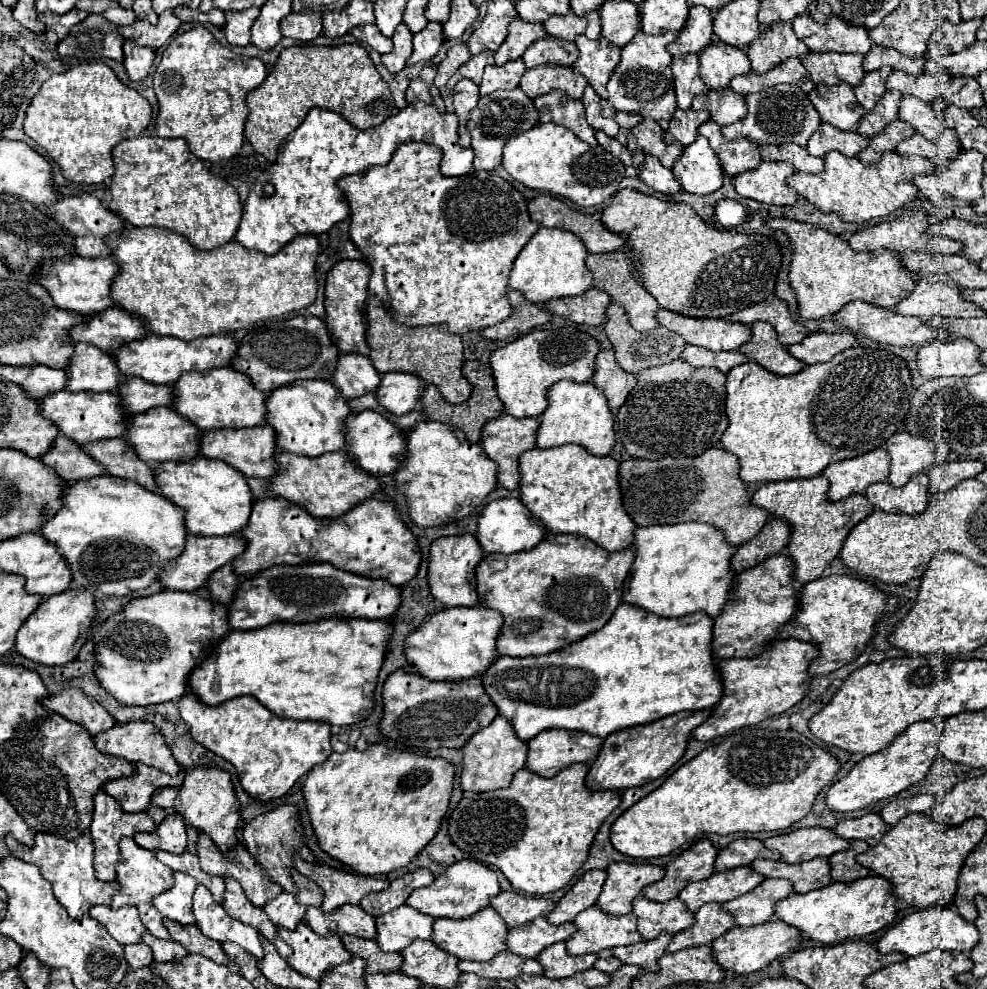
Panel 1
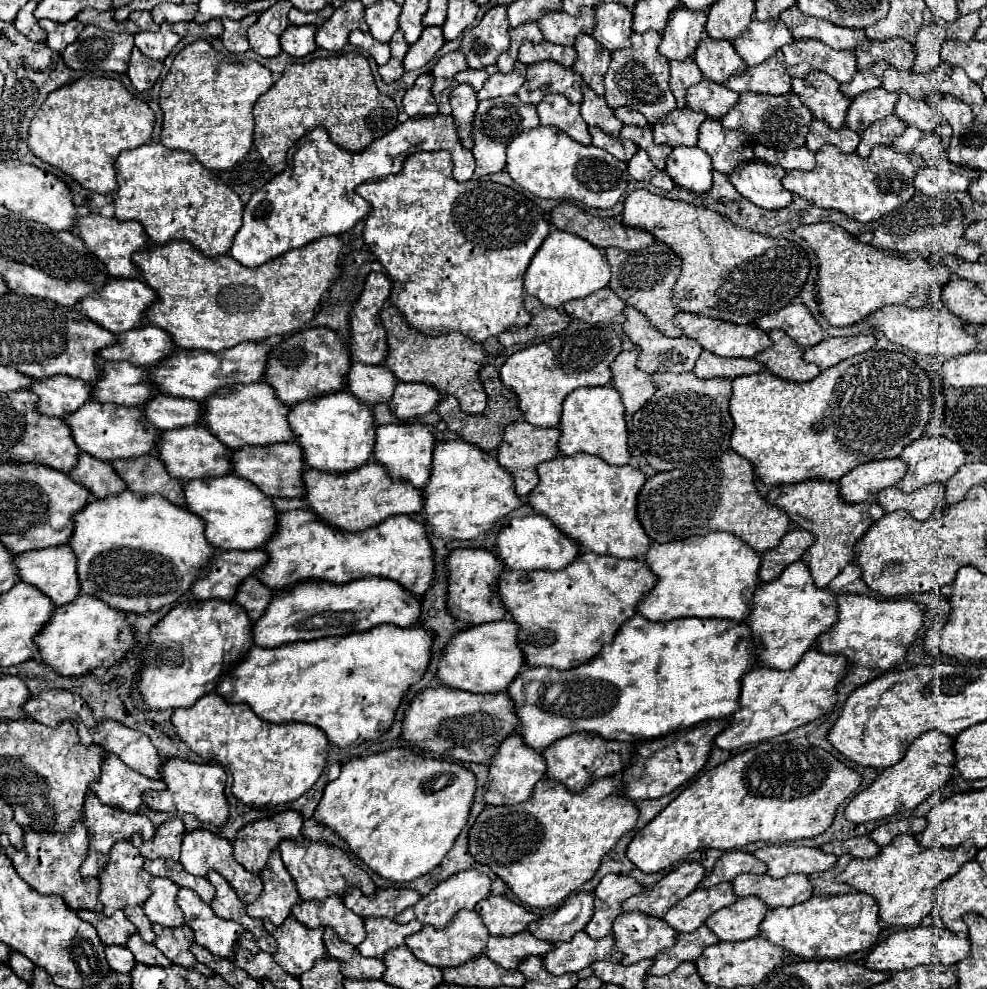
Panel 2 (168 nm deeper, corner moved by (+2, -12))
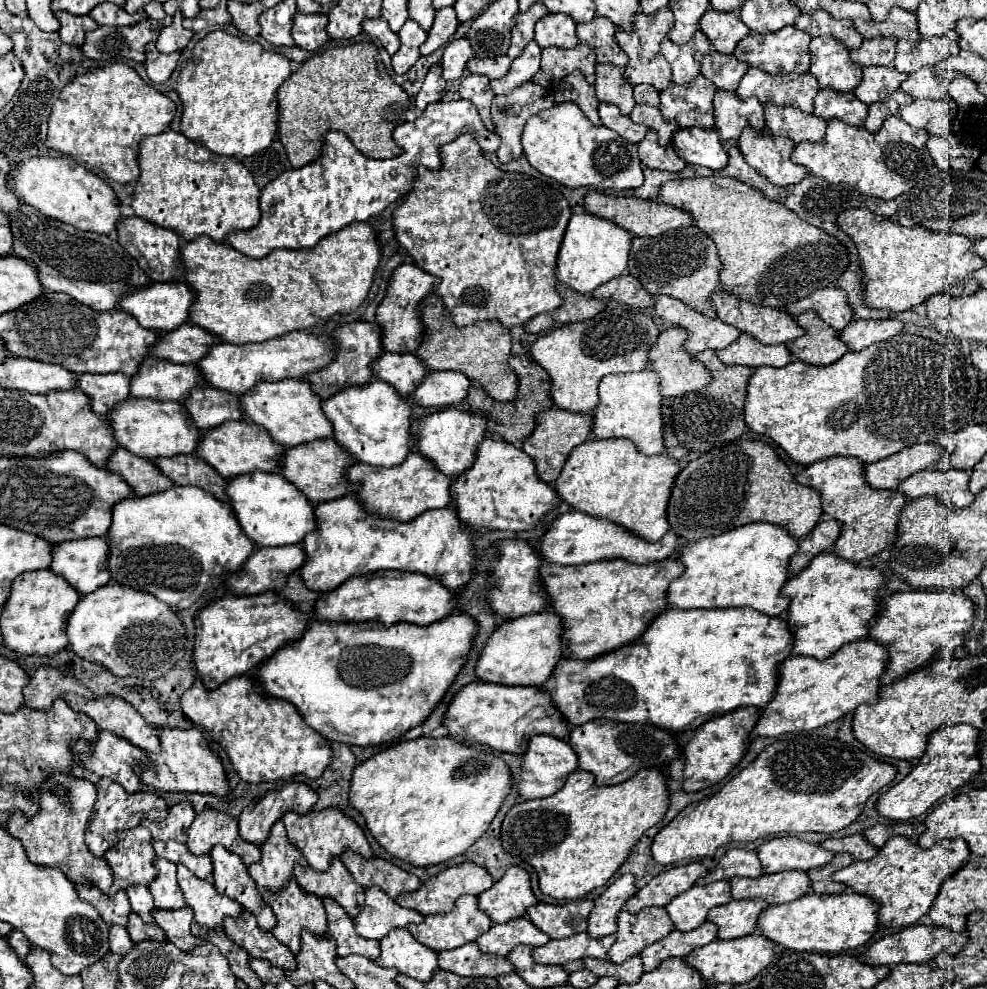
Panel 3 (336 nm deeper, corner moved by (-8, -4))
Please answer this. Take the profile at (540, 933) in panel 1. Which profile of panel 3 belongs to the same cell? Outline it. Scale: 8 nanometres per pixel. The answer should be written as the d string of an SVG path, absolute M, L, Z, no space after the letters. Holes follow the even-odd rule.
M517 918L515 922L507 922L503 926L493 924L489 932L477 938L477 944L483 952L495 954L495 956L507 956L515 946L529 944L529 946L543 946L551 938L541 932L537 926L533 926L527 918Z

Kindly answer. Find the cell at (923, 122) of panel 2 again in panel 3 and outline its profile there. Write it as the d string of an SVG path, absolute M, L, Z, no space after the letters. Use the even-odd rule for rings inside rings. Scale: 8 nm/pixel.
M925 66L923 70L917 70L915 74L909 74L907 80L901 86L903 92L907 92L913 98L929 98L929 100L943 100L947 96L945 86L937 80L933 66Z

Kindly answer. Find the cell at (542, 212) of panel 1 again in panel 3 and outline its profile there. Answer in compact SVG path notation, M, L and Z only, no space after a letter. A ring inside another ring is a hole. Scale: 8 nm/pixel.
M589 190L583 198L583 208L587 214L597 216L597 218L605 218L613 224L623 226L627 232L631 230L633 236L659 236L667 230L673 228L683 228L691 224L691 216L683 214L683 210L675 210L671 206L663 206L657 202L647 202L641 198L617 198L617 196L605 196L597 190Z

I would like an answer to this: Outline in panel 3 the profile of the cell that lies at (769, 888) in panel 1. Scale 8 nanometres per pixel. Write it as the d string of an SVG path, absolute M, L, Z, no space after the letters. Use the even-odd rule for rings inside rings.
M747 898L747 900L731 900L729 904L715 906L707 920L719 926L719 938L733 940L739 936L749 936L757 928L759 914L769 904L761 898Z

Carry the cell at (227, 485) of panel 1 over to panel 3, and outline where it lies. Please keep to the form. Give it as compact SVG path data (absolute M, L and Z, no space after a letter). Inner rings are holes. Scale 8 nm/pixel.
M253 472L241 474L225 484L225 492L233 506L233 514L245 532L257 546L287 546L299 544L305 534L309 534L315 526L313 520L313 504L281 474L271 472Z

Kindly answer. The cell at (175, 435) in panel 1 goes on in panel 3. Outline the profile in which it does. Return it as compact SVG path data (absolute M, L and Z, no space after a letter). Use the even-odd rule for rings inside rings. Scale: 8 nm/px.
M229 420L217 428L201 432L197 448L195 448L195 454L203 462L213 466L223 478L235 478L239 474L249 474L255 470L275 472L275 470L279 470L279 462L281 462L283 452L285 452L285 448L281 444L273 442L269 438L269 434L263 432L263 428L253 426L245 420L237 420L237 422Z

